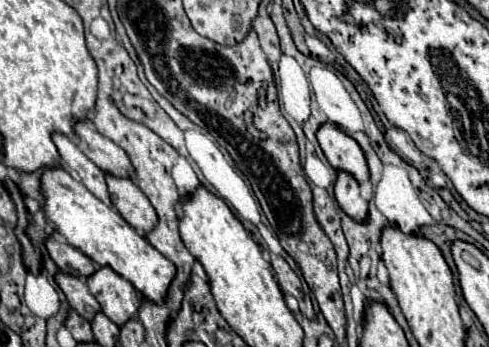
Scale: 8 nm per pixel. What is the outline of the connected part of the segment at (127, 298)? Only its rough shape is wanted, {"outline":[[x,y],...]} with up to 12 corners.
{"outline":[[110,266],[86,278],[116,326],[138,314],[136,288]]}

